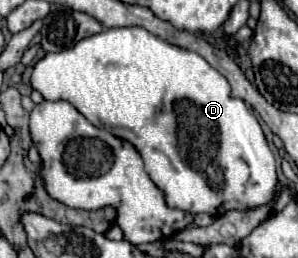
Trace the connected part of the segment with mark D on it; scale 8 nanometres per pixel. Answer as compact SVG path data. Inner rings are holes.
M117 27L117 29L105 29L99 35L91 35L87 39L81 39L77 45L73 45L71 49L63 49L57 53L45 53L43 59L39 59L33 67L31 73L31 87L35 91L39 91L43 95L43 99L47 101L69 101L79 113L83 113L95 127L105 129L109 133L113 133L119 139L129 141L139 155L145 161L145 171L149 173L151 181L163 191L165 203L173 209L183 209L189 213L209 213L213 217L227 213L231 209L247 209L247 207L257 207L257 205L265 205L275 189L277 183L277 173L275 173L275 157L267 145L267 139L263 135L263 129L259 125L259 121L255 119L255 115L251 113L251 109L247 109L247 105L241 99L235 99L231 95L231 87L229 81L217 71L213 69L201 55L175 47L163 39L159 39L157 35L151 35L147 29L143 27Z

